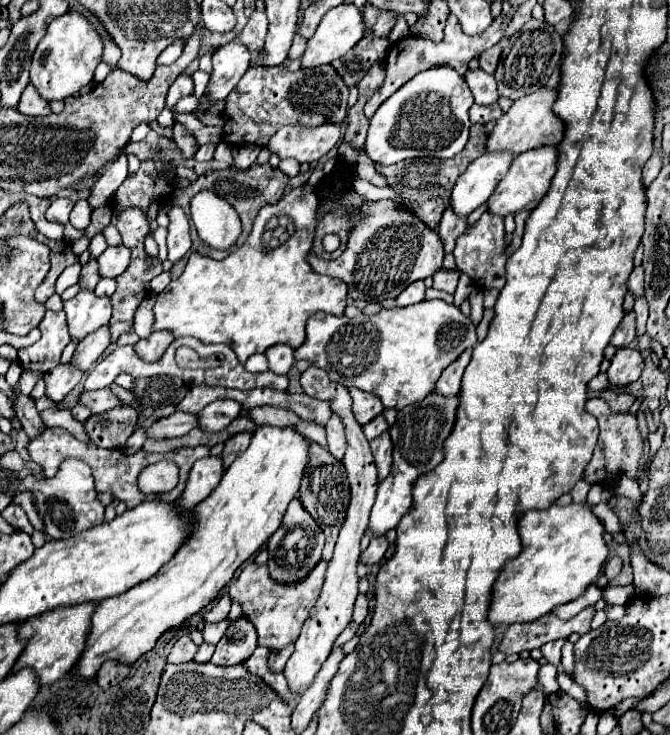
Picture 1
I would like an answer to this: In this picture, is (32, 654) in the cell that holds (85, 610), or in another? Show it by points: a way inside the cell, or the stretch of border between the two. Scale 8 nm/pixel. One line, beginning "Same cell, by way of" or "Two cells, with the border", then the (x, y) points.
Same cell, by way of (56, 634), (46, 650)

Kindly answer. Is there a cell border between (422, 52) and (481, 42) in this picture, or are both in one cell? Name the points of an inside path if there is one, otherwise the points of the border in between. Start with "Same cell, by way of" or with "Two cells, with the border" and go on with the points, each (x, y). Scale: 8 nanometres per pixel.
Same cell, by way of (453, 54)

